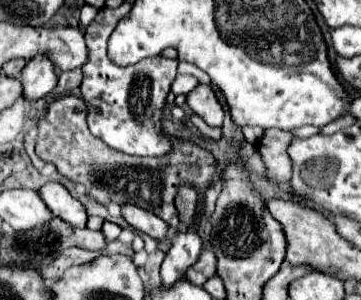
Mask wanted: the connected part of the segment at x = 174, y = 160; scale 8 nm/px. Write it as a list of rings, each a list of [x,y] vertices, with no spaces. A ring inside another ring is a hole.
[[[66,95],[62,99],[56,99],[50,103],[44,117],[38,119],[38,139],[36,139],[36,155],[44,161],[50,161],[58,167],[58,171],[68,177],[76,179],[86,187],[86,193],[94,197],[98,203],[108,205],[108,201],[114,201],[118,205],[126,201],[134,201],[134,205],[144,207],[164,219],[172,229],[186,231],[188,227],[180,221],[178,209],[174,205],[174,197],[178,193],[178,187],[190,185],[198,193],[198,207],[196,207],[196,223],[200,223],[204,213],[204,193],[212,185],[218,169],[216,159],[210,151],[198,147],[192,141],[184,141],[178,137],[170,137],[172,149],[170,153],[162,157],[134,157],[120,153],[116,149],[110,149],[106,143],[96,139],[86,123],[86,103],[80,97]],[[136,185],[134,191],[128,187]]]

